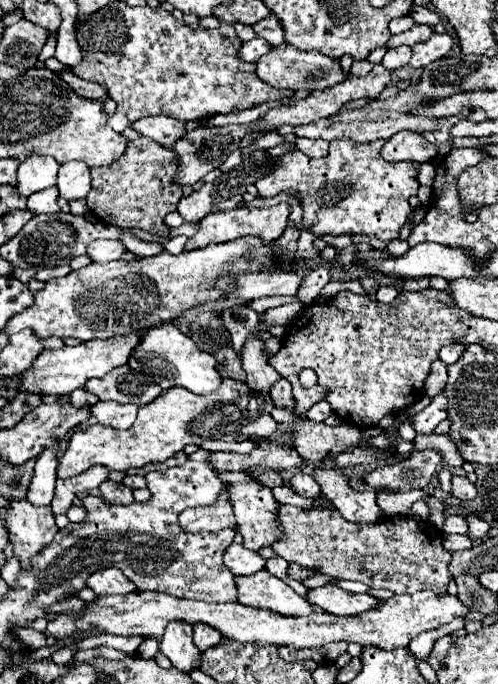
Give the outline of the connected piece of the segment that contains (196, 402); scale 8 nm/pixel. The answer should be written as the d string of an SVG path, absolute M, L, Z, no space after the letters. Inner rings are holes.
M223 379L219 389L213 393L207 393L207 395L195 395L183 387L167 389L155 401L151 401L139 409L135 425L131 425L131 429L127 429L127 431L111 429L111 427L105 427L99 423L73 431L73 435L69 437L67 449L65 449L63 457L59 459L57 479L69 479L73 475L79 475L85 469L89 469L91 465L103 465L109 471L127 471L131 467L143 467L147 463L165 461L165 459L173 457L177 451L181 451L189 443L199 445L201 441L207 441L207 439L233 441L237 435L247 435L249 439L271 437L277 429L277 423L271 417L271 409L273 409L273 401L269 395L263 397L261 393L253 393L245 383L239 383L235 379Z

